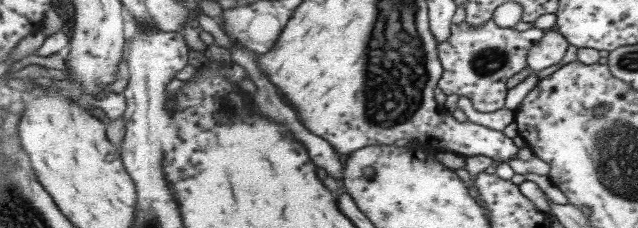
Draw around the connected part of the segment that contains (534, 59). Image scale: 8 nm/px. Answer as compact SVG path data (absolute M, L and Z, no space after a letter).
M556 28L547 30L544 38L537 46L531 48L528 65L531 71L543 71L551 65L559 65L564 61L569 49L569 40Z

